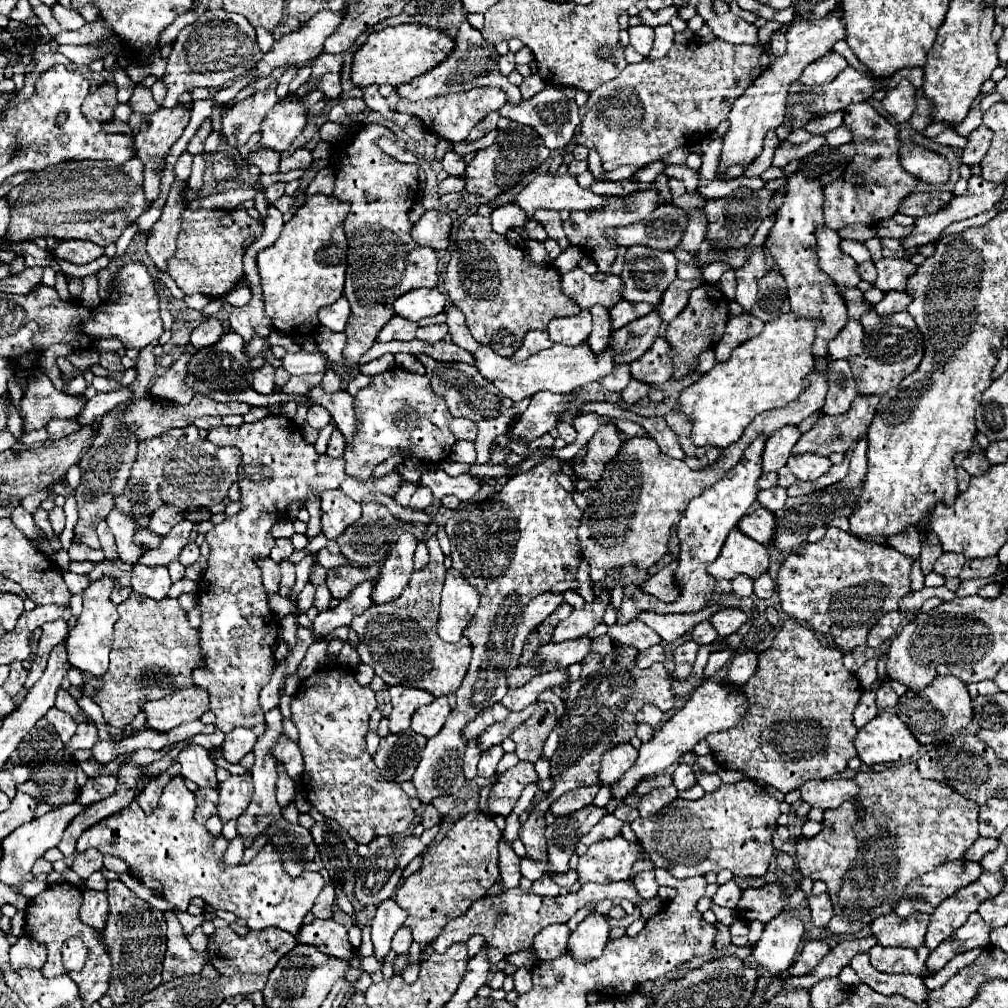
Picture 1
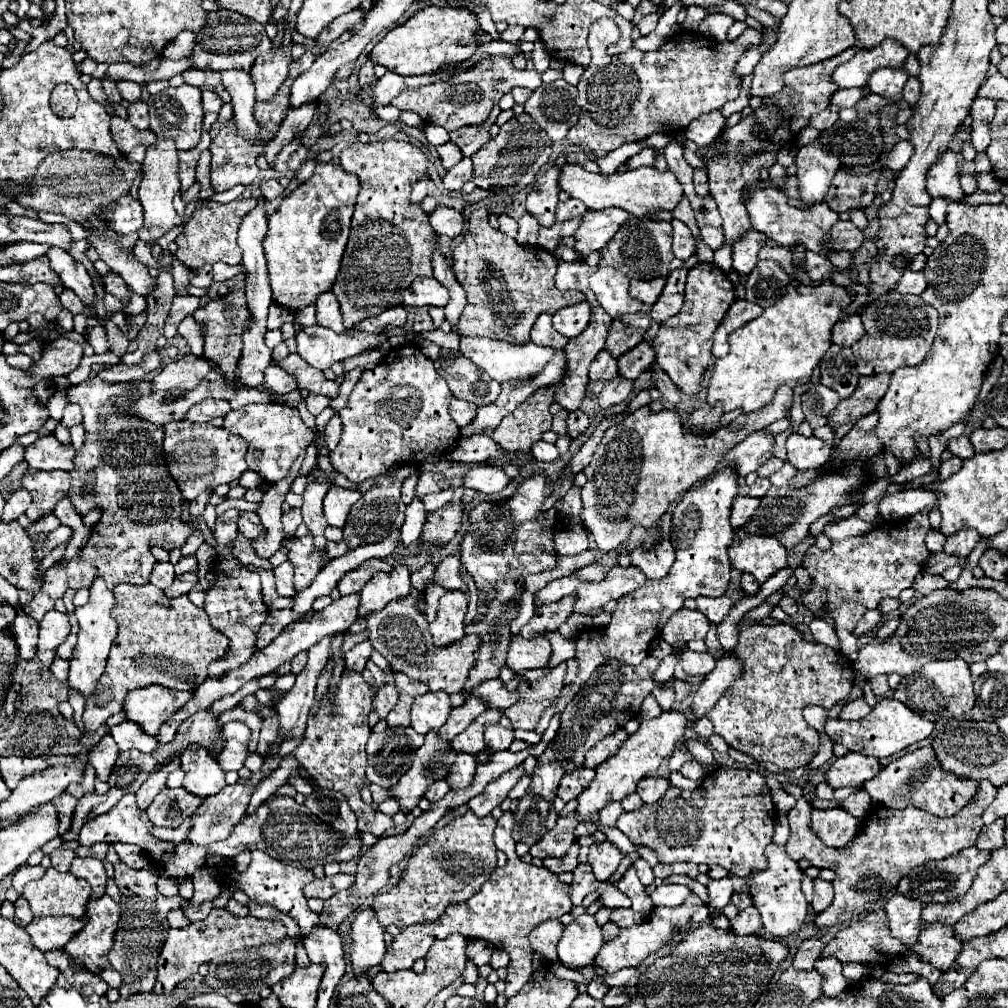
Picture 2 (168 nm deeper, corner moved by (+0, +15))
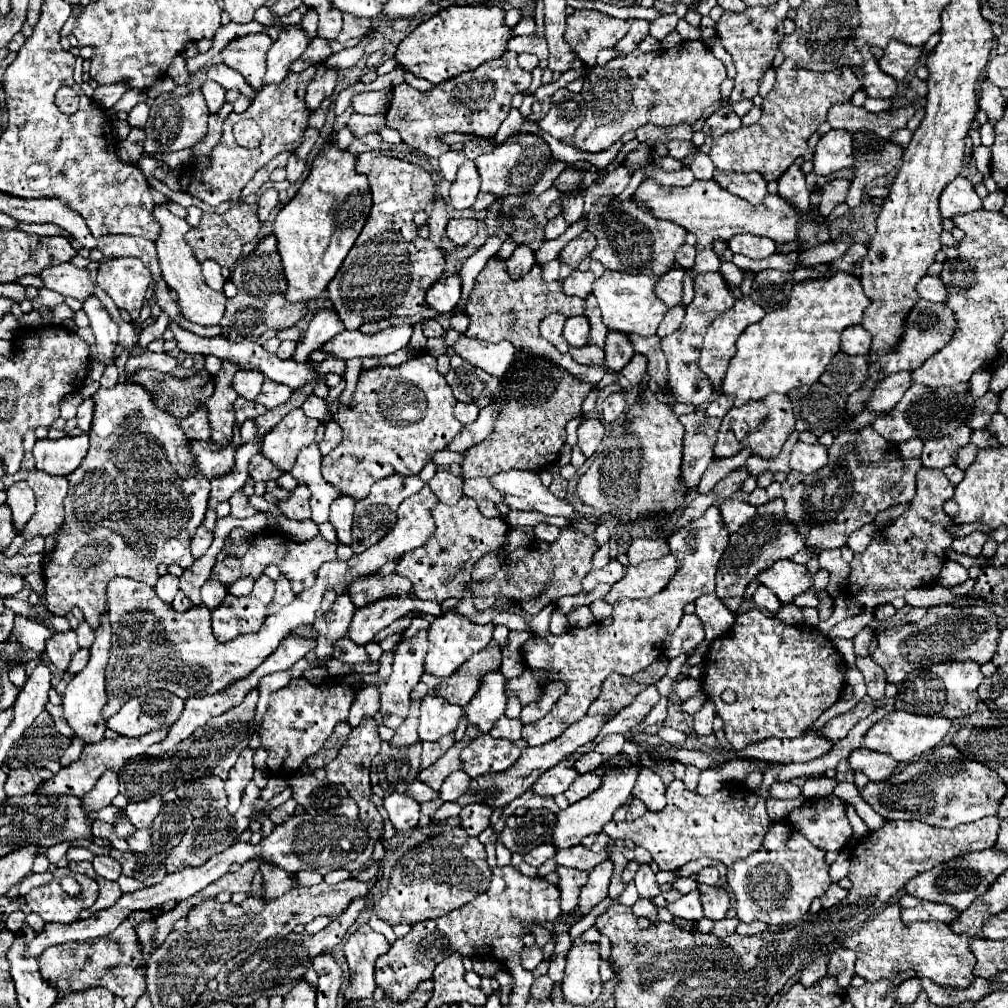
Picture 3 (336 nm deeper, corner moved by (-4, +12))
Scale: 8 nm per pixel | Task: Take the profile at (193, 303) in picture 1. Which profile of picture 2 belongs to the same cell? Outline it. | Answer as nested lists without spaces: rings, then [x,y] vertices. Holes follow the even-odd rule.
[[[224,262],[214,264],[214,282],[228,282],[240,274],[240,266],[228,266]]]

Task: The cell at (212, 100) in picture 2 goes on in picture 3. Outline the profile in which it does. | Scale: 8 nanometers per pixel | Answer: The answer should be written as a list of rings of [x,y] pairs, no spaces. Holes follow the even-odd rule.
[[[206,81],[204,85],[202,85],[202,93],[204,93],[204,99],[206,99],[206,103],[208,103],[208,109],[210,109],[210,113],[218,113],[220,111],[220,107],[224,105],[224,89],[222,89],[222,85],[218,85],[218,83],[214,83],[214,81]]]

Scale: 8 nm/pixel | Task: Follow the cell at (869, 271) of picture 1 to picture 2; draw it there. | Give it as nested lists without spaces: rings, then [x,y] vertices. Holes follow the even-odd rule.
[[[832,252],[830,256],[826,256],[836,268],[840,268],[840,270],[844,270],[844,268],[848,268],[850,266],[850,254],[848,252]]]

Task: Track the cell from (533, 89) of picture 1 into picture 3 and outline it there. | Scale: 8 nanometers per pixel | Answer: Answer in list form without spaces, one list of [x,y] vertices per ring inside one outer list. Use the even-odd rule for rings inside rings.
[[[506,51],[498,59],[486,61],[474,71],[466,71],[466,75],[458,75],[446,83],[434,85],[424,93],[406,83],[396,85],[392,105],[386,113],[386,125],[400,131],[402,141],[410,149],[422,151],[430,157],[438,157],[448,151],[448,145],[438,141],[438,137],[444,133],[474,133],[478,137],[496,135],[500,123],[508,115],[508,99],[516,93],[524,93],[532,83],[530,71],[520,69],[516,57],[516,53]]]

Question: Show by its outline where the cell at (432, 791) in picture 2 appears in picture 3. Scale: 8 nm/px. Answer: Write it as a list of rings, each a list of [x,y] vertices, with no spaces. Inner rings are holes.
[[[418,779],[408,787],[408,793],[412,793],[418,803],[432,801],[432,799],[438,799],[438,797],[440,797],[438,791],[432,791],[432,787],[426,787],[426,783],[422,783],[422,781],[418,781]]]

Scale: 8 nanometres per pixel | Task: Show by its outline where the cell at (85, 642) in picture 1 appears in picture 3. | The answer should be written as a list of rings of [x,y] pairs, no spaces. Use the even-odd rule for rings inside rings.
[[[108,613],[100,615],[100,625],[96,627],[96,639],[90,647],[90,661],[88,665],[68,681],[68,687],[62,695],[62,707],[64,707],[64,719],[72,727],[74,735],[80,737],[84,743],[96,743],[104,739],[106,721],[102,721],[102,707],[106,705],[106,691],[104,691],[104,669],[108,665],[108,657],[112,651],[112,631],[110,631],[110,619]]]

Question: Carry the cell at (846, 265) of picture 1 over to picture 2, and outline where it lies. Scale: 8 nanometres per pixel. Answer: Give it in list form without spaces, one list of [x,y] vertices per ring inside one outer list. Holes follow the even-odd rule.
[[[750,188],[750,194],[746,198],[748,206],[748,216],[750,224],[754,230],[766,234],[770,240],[782,244],[782,246],[792,246],[792,244],[804,244],[812,252],[822,252],[822,238],[824,234],[838,222],[838,214],[828,208],[826,202],[814,204],[808,210],[798,210],[788,204],[788,198],[776,190],[776,188]]]

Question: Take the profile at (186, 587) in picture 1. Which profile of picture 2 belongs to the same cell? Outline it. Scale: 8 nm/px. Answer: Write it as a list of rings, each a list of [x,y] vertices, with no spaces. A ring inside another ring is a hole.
[[[198,570],[188,572],[186,576],[176,576],[176,580],[172,582],[172,586],[168,590],[164,590],[164,594],[168,598],[176,598],[176,596],[188,594],[196,584],[198,584]]]

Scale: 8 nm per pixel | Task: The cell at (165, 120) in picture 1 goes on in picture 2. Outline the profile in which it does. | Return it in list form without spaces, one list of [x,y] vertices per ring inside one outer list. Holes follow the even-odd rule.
[[[156,140],[156,146],[148,148],[148,152],[146,152],[142,170],[144,170],[144,180],[138,190],[138,200],[144,206],[144,228],[138,234],[140,234],[142,242],[150,244],[150,242],[158,240],[160,236],[164,236],[166,232],[170,232],[174,226],[182,224],[180,216],[176,214],[176,210],[172,206],[172,198],[180,190],[178,150],[174,148],[174,144],[170,144],[170,140]]]

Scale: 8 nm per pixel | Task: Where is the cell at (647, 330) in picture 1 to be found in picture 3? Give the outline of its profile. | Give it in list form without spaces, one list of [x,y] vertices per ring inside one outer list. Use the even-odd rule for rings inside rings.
[[[610,331],[608,333],[608,339],[606,339],[606,347],[604,347],[604,353],[606,353],[606,363],[612,371],[620,371],[634,355],[634,347],[628,339],[626,333],[620,333],[620,331]]]

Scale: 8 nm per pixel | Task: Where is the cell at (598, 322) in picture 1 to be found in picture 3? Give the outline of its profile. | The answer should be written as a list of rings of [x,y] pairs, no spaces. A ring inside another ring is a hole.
[[[588,295],[586,297],[586,313],[584,315],[590,321],[590,343],[588,345],[604,347],[606,335],[608,335],[608,327],[602,323],[602,315],[598,311],[598,303],[596,303],[594,295]]]

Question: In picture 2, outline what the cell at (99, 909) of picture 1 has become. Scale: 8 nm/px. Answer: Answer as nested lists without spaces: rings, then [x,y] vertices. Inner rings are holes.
[[[102,896],[98,900],[90,900],[86,904],[86,914],[90,914],[90,924],[86,924],[86,928],[82,932],[78,932],[66,946],[64,952],[68,954],[70,962],[78,964],[80,968],[86,968],[88,972],[98,974],[110,988],[120,988],[122,986],[122,976],[112,968],[108,954],[114,946],[114,934],[118,930],[118,920],[120,920],[120,906],[110,898],[110,896]]]

